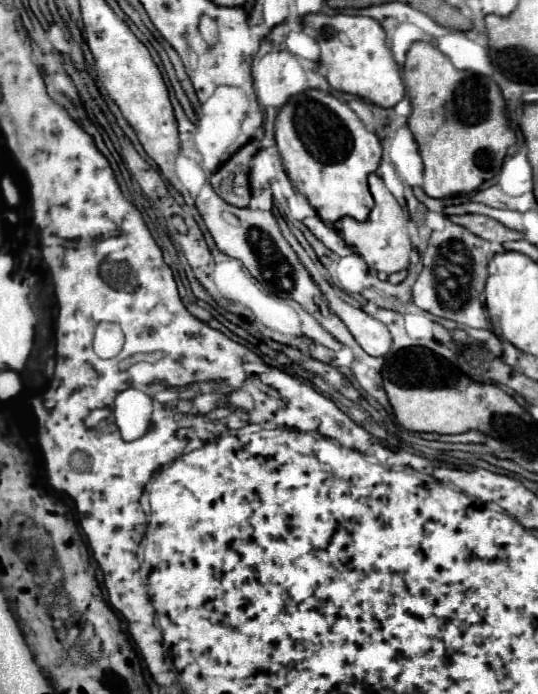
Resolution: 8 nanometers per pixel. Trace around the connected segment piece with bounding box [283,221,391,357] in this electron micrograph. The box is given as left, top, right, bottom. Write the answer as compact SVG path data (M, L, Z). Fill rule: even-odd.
M283 221L283 235L285 235L285 239L289 241L289 245L293 247L293 251L299 255L301 263L303 263L303 265L307 267L307 271L311 273L313 281L319 285L319 289L321 289L323 295L327 297L331 311L347 325L347 329L351 331L351 335L355 337L355 341L361 345L361 349L363 349L365 353L373 355L373 357L385 355L385 353L389 351L389 347L391 347L391 333L389 333L389 329L387 329L381 321L377 321L377 319L373 319L371 315L367 315L363 309L351 307L349 303L345 303L343 299L337 297L335 289L333 289L333 287L327 283L327 279L317 271L315 263L309 259L309 255L307 255L305 249L299 245L299 241L293 237L293 233L289 231L289 227L287 227L285 221Z

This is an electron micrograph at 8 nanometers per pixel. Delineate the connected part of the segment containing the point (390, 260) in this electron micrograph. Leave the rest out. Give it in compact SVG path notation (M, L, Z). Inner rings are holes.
M375 173L369 175L369 191L375 199L375 207L369 213L369 219L359 223L351 217L341 219L341 235L345 243L365 259L365 263L375 271L385 271L387 275L403 271L409 267L409 255L411 255L411 241L407 233L407 219L395 197L387 191L381 177Z

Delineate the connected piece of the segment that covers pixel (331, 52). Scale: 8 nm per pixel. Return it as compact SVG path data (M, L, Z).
M305 15L303 29L309 37L313 37L321 49L321 71L325 73L329 85L337 91L359 95L361 99L379 105L393 107L405 95L403 81L399 75L399 67L393 59L391 49L385 43L385 31L375 23L375 19L359 17L359 15Z

